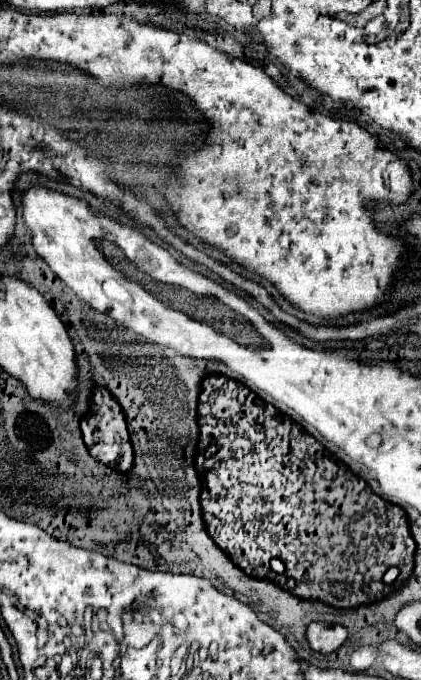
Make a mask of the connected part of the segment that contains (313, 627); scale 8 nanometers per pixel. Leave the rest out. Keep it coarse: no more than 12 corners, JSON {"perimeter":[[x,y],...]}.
{"perimeter":[[317,621],[307,627],[313,651],[327,655],[345,643],[345,627]]}

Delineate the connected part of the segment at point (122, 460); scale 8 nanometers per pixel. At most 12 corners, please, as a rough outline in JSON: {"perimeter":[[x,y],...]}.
{"perimeter":[[105,387],[81,421],[93,459],[123,475],[133,469],[123,411]]}

